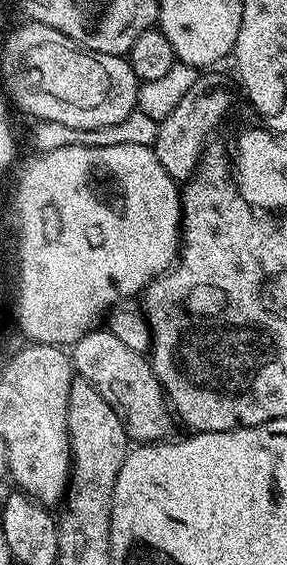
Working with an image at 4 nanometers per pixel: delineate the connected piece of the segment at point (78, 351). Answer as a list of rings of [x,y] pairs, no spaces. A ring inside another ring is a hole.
[[[95,327],[73,345],[68,356],[73,372],[92,383],[92,387],[104,395],[108,407],[120,415],[126,436],[131,442],[153,443],[165,441],[171,436],[170,428],[176,425],[176,421],[146,353],[137,353],[132,351],[132,347],[124,347],[124,343],[120,343],[120,339],[116,339],[109,328]]]

